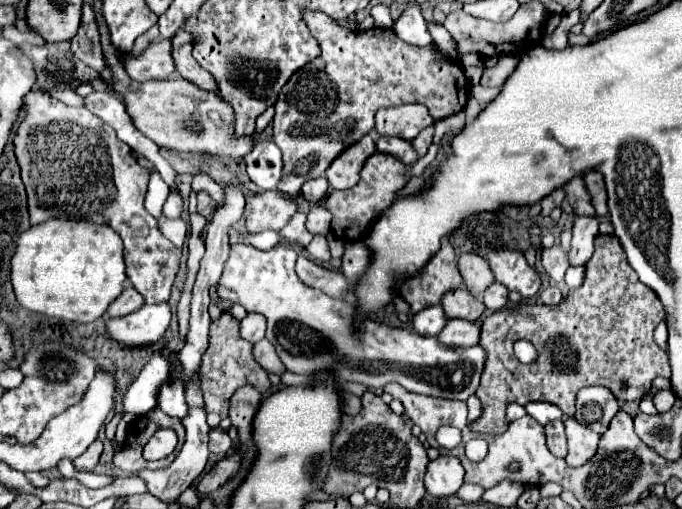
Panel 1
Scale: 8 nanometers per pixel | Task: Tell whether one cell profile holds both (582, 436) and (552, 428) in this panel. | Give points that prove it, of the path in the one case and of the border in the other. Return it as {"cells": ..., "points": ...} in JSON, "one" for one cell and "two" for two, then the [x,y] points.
{"cells":"two","points":[[562,419],[565,427],[565,434],[567,437],[567,455],[565,458]]}

